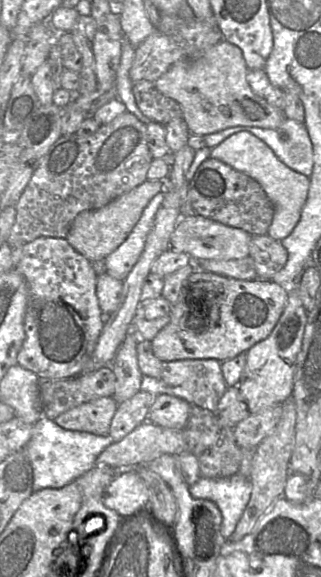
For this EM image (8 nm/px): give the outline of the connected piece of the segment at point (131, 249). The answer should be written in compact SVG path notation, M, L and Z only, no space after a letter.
M163 191L152 198L126 239L105 258L107 274L120 281L125 280L143 252L147 236L163 198Z

